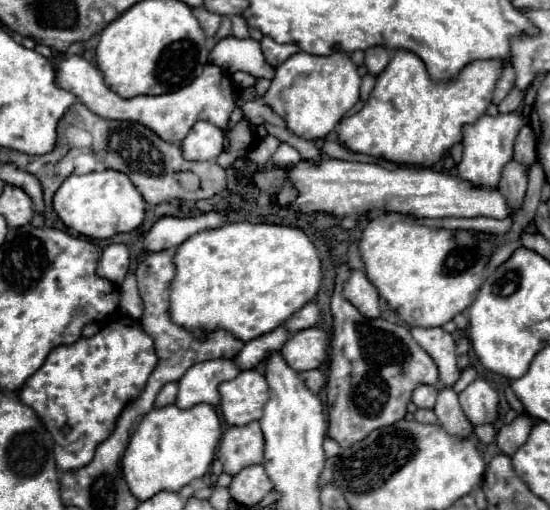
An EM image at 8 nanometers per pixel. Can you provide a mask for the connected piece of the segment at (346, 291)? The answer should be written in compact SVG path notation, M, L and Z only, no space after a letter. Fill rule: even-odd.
M353 271L351 273L349 281L343 287L343 297L347 301L351 301L369 319L375 319L375 317L381 315L379 293L363 271Z

